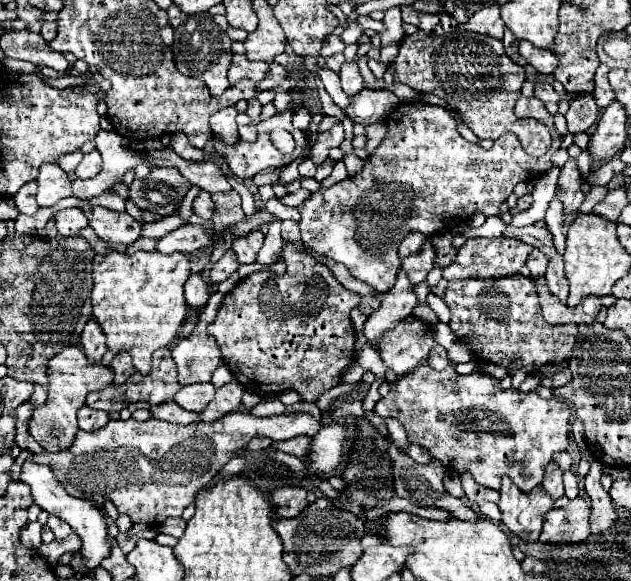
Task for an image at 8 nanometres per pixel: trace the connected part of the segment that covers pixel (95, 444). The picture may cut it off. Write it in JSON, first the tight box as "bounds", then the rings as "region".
{"bounds":[32,413,322,525],"region":[[[230,413],[214,423],[190,423],[190,425],[174,425],[168,421],[148,419],[148,421],[108,421],[104,429],[96,433],[78,431],[72,447],[58,453],[32,453],[32,461],[40,465],[48,465],[54,477],[62,483],[62,487],[80,499],[88,499],[104,507],[106,501],[114,503],[118,513],[128,515],[134,523],[154,523],[160,525],[168,517],[180,517],[182,511],[192,503],[194,495],[210,483],[218,471],[232,459],[234,451],[246,447],[254,437],[270,437],[272,441],[292,439],[296,435],[316,433],[322,427],[322,419],[312,417],[310,413],[292,413],[292,415],[274,415],[274,417],[254,417],[250,413]]]}

